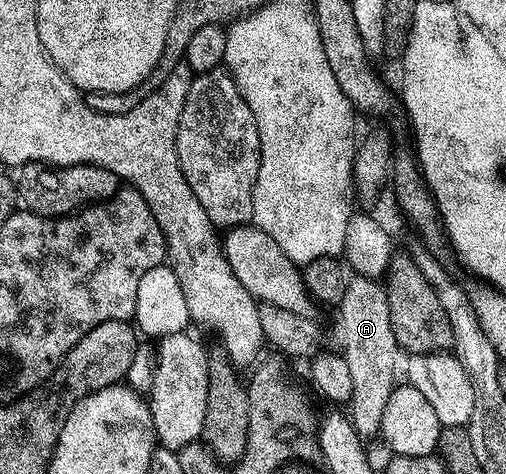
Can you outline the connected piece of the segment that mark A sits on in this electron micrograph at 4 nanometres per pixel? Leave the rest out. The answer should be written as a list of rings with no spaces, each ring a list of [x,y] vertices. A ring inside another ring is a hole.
[[[353,274],[347,280],[338,310],[340,310],[340,343],[344,346],[342,357],[346,365],[350,365],[350,381],[354,381],[352,397],[346,407],[356,432],[361,437],[375,436],[380,430],[386,401],[390,398],[392,388],[398,383],[396,379],[398,348],[394,329],[390,325],[387,286],[379,278]]]

